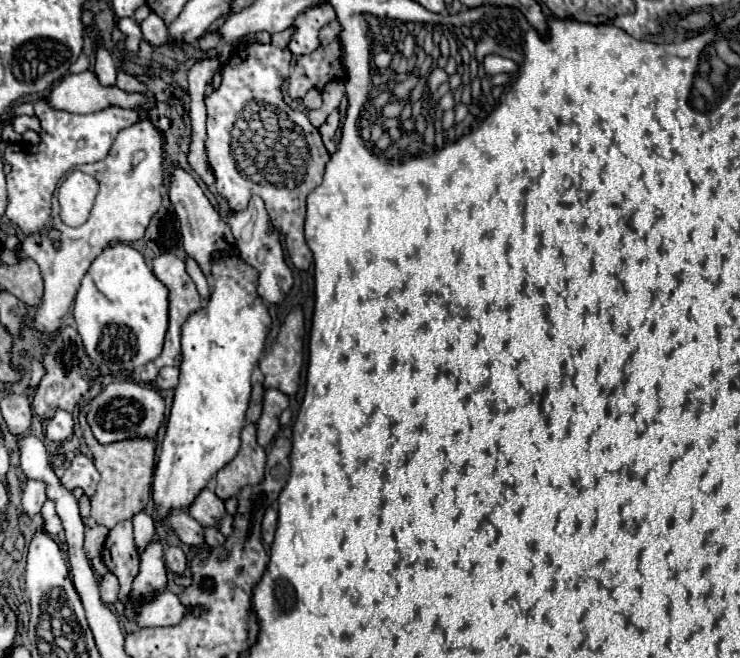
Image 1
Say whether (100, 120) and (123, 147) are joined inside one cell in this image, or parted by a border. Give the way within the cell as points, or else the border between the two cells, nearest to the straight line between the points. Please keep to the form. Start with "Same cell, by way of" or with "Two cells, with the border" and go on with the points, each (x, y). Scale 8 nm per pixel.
Two cells, with the border (87, 165), (103, 161), (109, 154), (117, 135), (140, 119)

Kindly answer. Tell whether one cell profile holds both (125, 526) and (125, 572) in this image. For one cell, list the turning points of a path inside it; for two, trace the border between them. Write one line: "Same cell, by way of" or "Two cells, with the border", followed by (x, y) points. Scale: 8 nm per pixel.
Same cell, by way of (124, 549)

